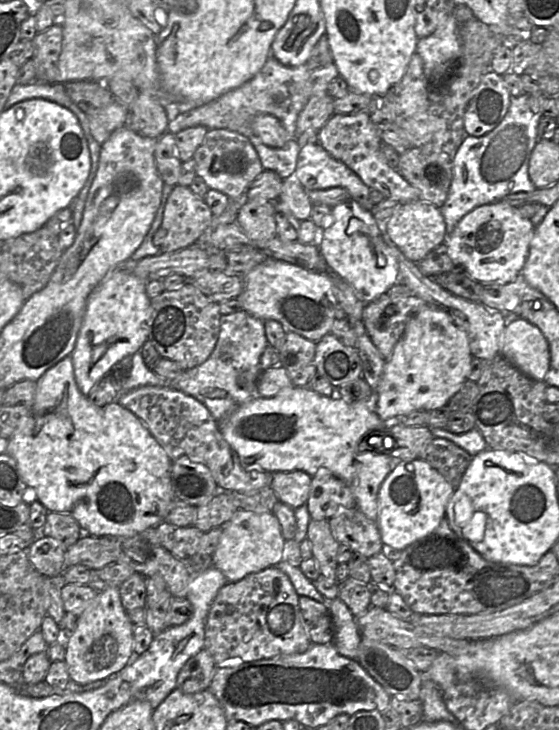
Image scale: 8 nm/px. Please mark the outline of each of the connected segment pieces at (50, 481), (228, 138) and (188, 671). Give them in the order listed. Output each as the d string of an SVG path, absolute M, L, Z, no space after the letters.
M65 356L36 381L36 394L32 411L8 439L7 453L17 461L24 483L35 491L37 500L49 512L66 513L72 516L85 534L91 536L131 537L140 534L165 520L175 498L171 482L172 460L163 447L152 436L144 423L134 413L120 405L118 401L113 401L103 407L92 404L77 387L71 356Z
M227 129L208 130L192 159L196 162L196 175L203 178L208 188L222 192L230 199L243 195L264 170L251 141L246 136Z
M203 648L181 668L176 688L184 693L197 693L209 688L217 667L211 654Z

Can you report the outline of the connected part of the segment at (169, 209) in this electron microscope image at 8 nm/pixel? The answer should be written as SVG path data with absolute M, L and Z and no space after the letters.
M177 184L168 197L162 223L154 235L154 244L161 252L174 252L193 246L211 226L213 214L203 198L195 195L188 186Z

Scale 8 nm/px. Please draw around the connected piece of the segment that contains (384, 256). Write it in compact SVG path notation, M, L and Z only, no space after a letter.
M349 200L332 207L333 222L319 234L319 252L329 270L347 281L364 303L377 300L399 278L398 262L385 243L374 216L357 201Z

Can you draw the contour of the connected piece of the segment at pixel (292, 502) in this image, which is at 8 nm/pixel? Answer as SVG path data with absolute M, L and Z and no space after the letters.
M304 471L276 472L270 487L280 502L296 509L307 502L311 479Z

